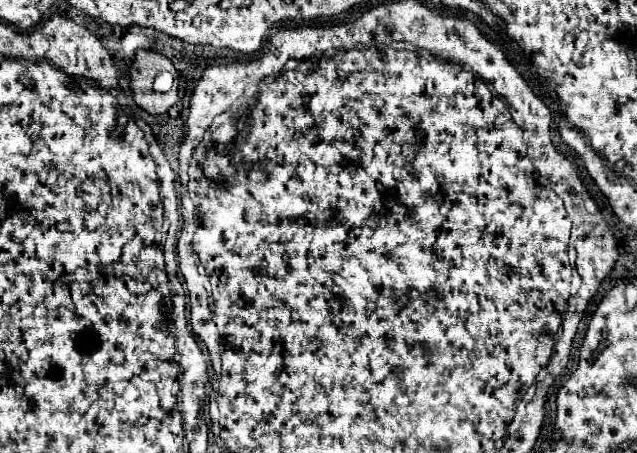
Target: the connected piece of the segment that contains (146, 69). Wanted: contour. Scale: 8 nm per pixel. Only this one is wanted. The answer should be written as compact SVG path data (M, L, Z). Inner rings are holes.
M154 51L136 53L136 57L130 65L130 89L132 89L136 105L140 105L146 113L160 115L175 105L178 102L178 83L178 73L168 57L154 53ZM160 71L166 71L172 75L172 87L166 93L152 91L152 81L156 77L156 73L160 73ZM158 97L162 99L162 103L156 101Z

